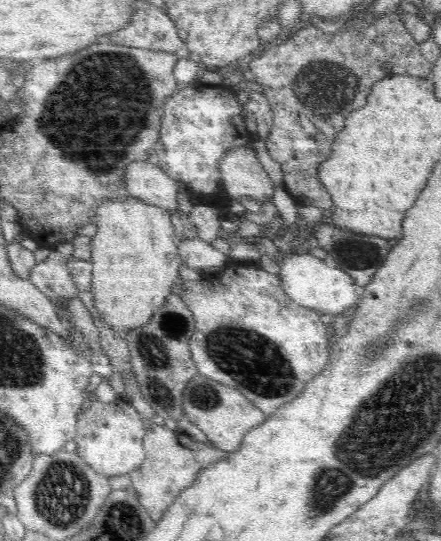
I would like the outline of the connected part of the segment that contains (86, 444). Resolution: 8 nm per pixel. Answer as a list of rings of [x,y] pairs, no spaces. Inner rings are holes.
[[[94,399],[92,405],[77,421],[73,437],[77,445],[76,452],[94,471],[102,475],[114,477],[130,473],[140,467],[145,458],[143,437],[148,430],[145,423],[132,403],[127,403],[123,399],[111,403]]]

